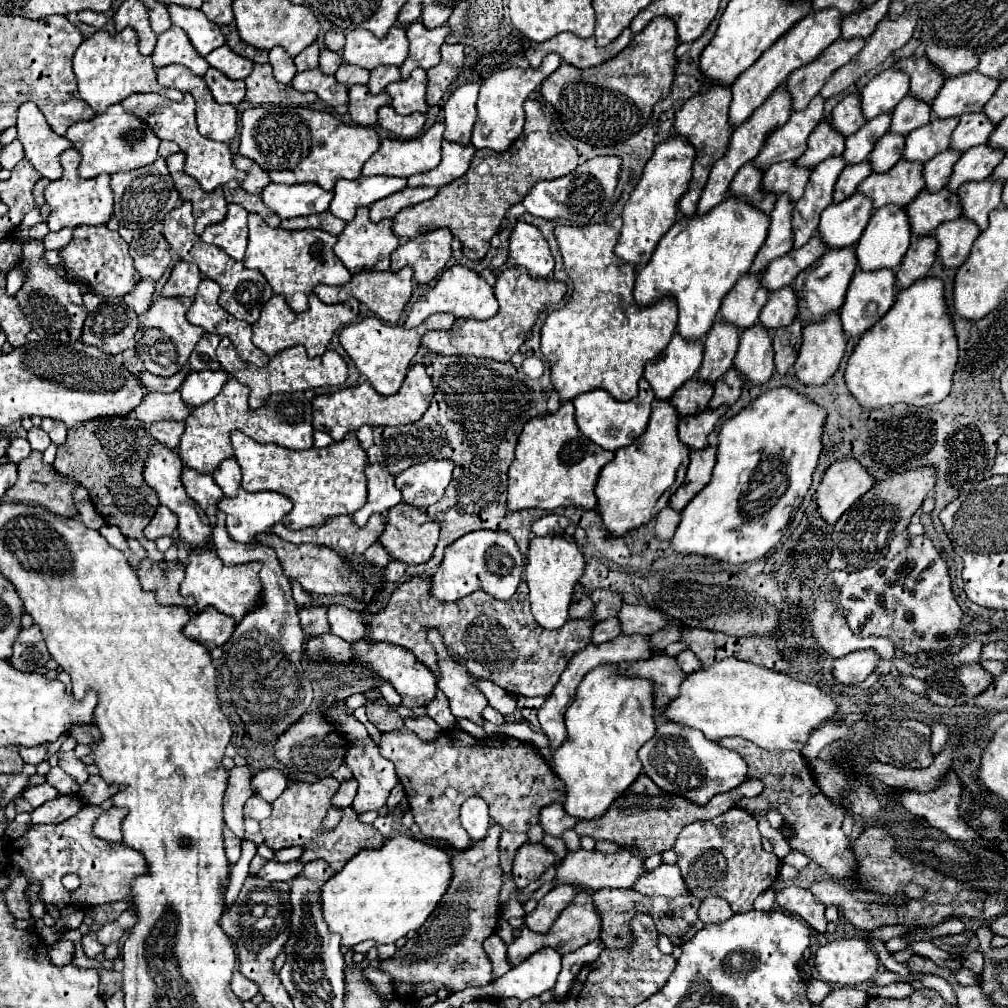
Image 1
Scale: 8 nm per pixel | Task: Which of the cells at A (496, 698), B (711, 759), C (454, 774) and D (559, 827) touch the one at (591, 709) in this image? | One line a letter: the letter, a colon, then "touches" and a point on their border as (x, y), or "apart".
A: apart
B: touches (642, 745)
C: touches (560, 779)
D: touches (567, 813)

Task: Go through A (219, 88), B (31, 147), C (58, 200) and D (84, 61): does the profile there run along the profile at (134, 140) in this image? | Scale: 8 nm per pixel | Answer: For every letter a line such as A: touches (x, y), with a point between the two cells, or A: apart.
A: apart
B: touches (68, 140)
C: touches (78, 166)
D: touches (108, 108)

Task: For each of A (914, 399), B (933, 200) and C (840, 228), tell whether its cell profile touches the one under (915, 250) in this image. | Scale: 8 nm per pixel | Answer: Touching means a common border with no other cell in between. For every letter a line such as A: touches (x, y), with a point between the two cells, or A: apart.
A: touches (915, 282)
B: touches (923, 235)
C: apart

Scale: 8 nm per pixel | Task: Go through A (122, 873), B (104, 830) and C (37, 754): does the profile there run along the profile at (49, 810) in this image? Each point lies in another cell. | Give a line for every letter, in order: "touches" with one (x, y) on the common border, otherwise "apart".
A: touches (61, 821)
B: apart
C: apart

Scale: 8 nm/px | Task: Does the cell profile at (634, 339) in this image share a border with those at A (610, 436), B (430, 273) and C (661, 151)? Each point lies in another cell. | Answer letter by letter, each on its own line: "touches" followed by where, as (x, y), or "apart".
A: touches (610, 394)
B: apart
C: touches (622, 258)

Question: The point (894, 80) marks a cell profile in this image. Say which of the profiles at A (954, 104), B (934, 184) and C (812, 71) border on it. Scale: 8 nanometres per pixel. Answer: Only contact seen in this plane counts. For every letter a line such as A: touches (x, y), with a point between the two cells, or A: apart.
A: apart
B: apart
C: apart

